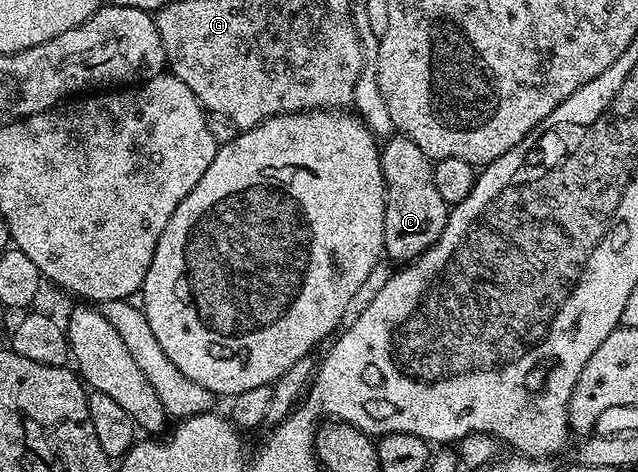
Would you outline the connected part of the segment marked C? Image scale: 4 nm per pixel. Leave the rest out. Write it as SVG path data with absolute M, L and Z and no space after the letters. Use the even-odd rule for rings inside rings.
M400 132L394 135L380 147L385 181L384 257L396 264L408 264L437 243L449 219L451 206L439 196L433 179L434 163L421 151L419 144Z

